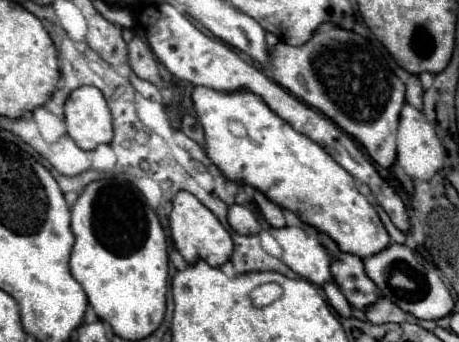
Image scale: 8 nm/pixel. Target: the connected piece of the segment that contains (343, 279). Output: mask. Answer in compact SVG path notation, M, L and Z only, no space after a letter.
M322 236L322 242L326 244L326 248L330 248L330 252L334 252L334 256L338 256L338 260L334 262L332 274L336 278L340 290L348 298L348 302L354 308L366 308L368 304L376 302L376 298L378 298L376 284L366 276L362 260L358 256L340 252L338 246L326 236Z

